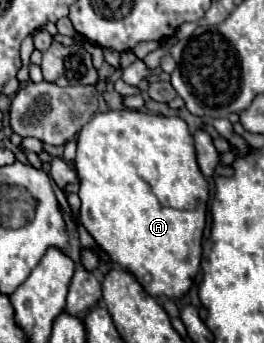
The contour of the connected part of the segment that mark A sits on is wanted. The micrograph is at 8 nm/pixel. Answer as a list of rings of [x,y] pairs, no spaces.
[[[106,111],[96,113],[78,133],[76,173],[80,177],[80,217],[86,231],[94,237],[98,247],[118,261],[120,267],[130,269],[152,297],[166,295],[180,299],[186,295],[200,271],[202,233],[206,225],[208,181],[198,163],[194,141],[188,125],[180,117],[148,115],[140,111]]]

